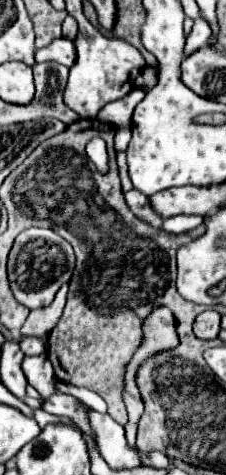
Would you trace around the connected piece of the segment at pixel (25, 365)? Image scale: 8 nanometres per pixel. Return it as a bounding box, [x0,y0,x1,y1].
[21,354,55,400]

